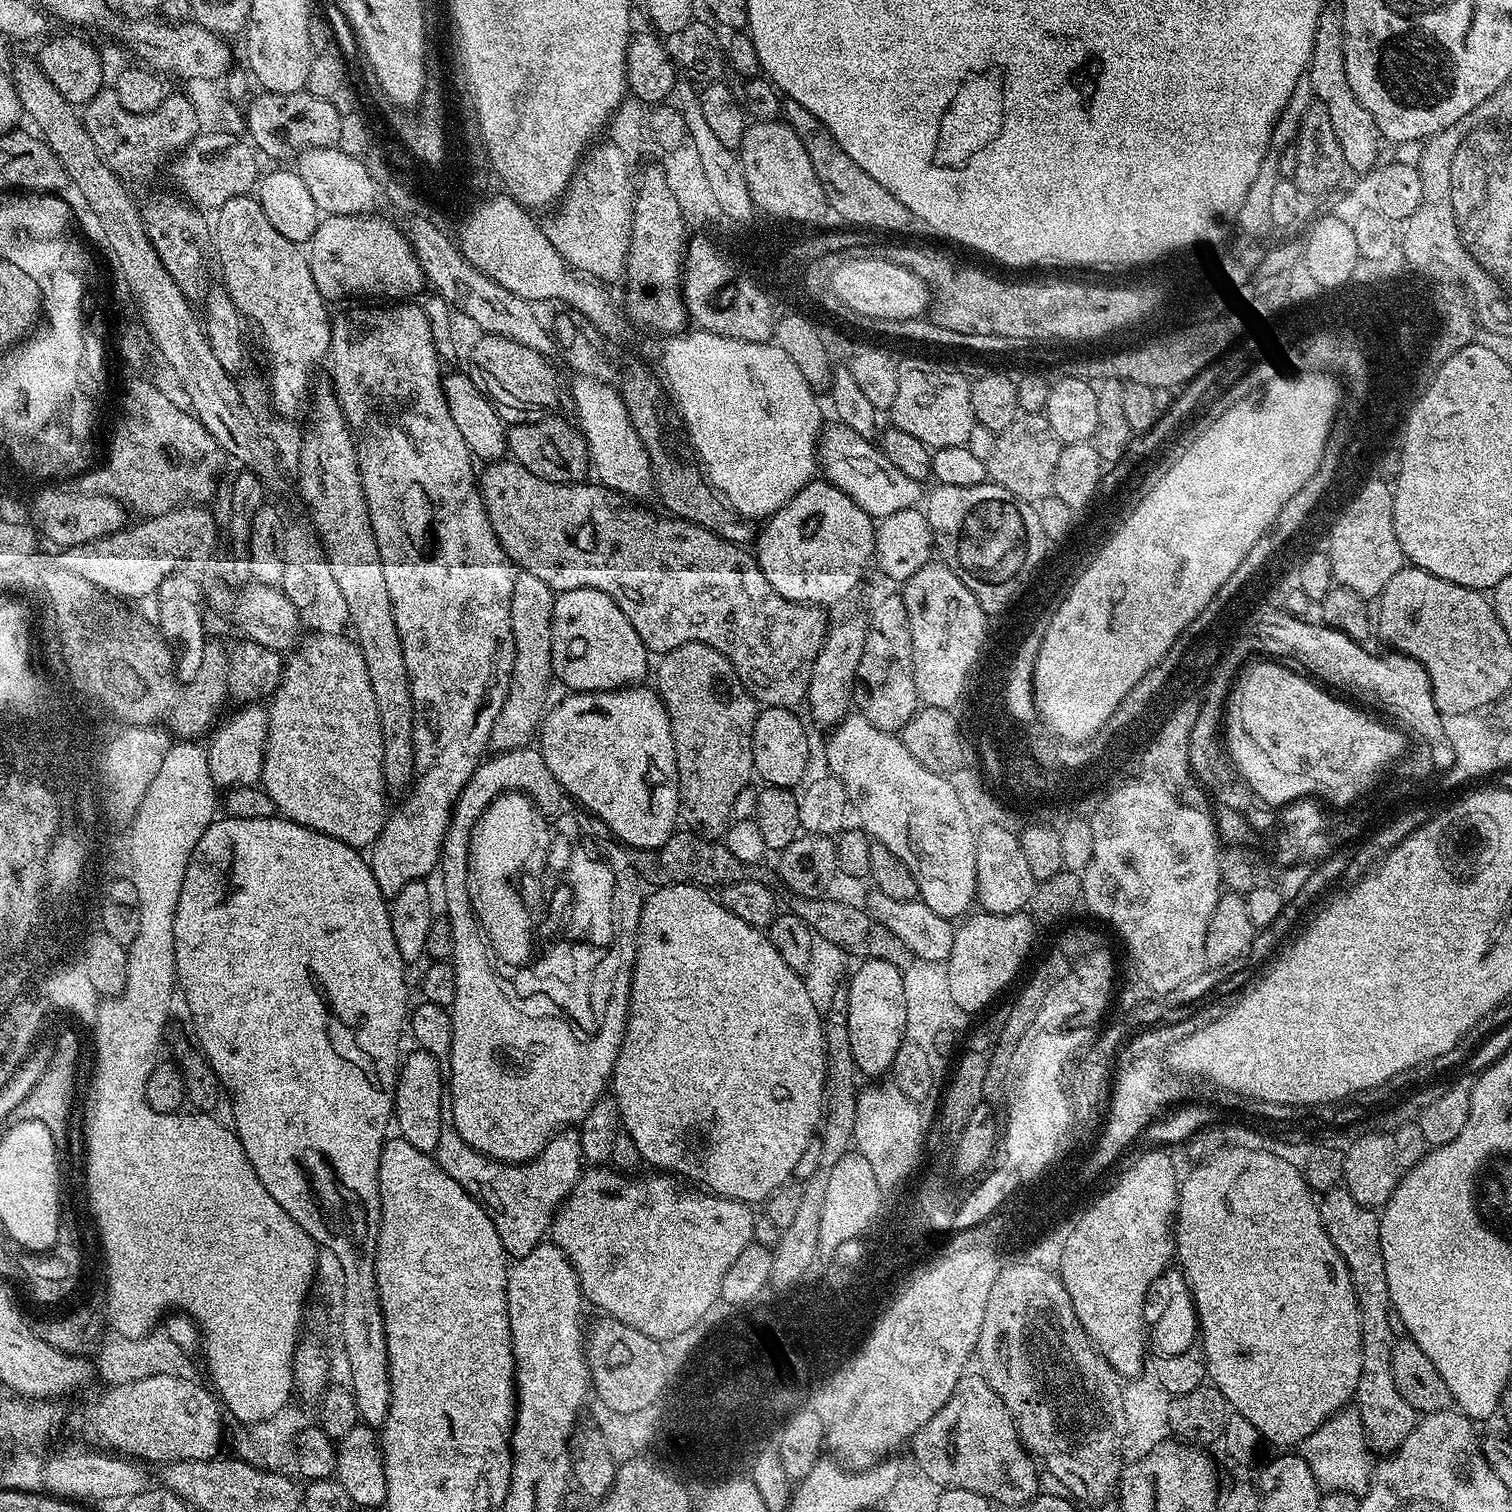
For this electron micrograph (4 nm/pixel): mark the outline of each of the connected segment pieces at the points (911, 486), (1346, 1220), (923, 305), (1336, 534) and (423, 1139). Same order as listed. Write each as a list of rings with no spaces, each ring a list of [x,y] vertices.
[[[839,422],[833,424],[833,428],[825,427],[823,429],[818,441],[818,468],[823,479],[834,486],[838,486],[838,490],[845,492],[854,502],[858,502],[858,506],[862,506],[862,510],[866,510],[866,514],[877,521],[886,519],[890,514],[898,514],[898,510],[914,508],[921,503],[921,481],[902,474],[902,470],[895,468],[890,462],[890,458],[886,458],[872,440],[860,437],[844,424]]]
[[[1343,1186],[1331,1188],[1323,1193],[1319,1206],[1326,1234],[1330,1234],[1330,1242],[1334,1242],[1338,1254],[1342,1254],[1348,1267],[1360,1311],[1362,1374],[1356,1387],[1354,1404],[1360,1413],[1360,1421],[1368,1436],[1369,1445],[1377,1453],[1380,1451],[1380,1454],[1391,1454],[1402,1446],[1402,1442],[1406,1442],[1407,1436],[1416,1426],[1418,1414],[1410,1406],[1410,1402],[1406,1402],[1406,1398],[1398,1394],[1394,1386],[1392,1369],[1394,1320],[1390,1315],[1393,1307],[1390,1286],[1386,1286],[1386,1262],[1382,1258],[1380,1241],[1380,1217],[1375,1211],[1356,1202]]]
[[[861,261],[846,264],[836,273],[836,290],[844,297],[844,308],[876,319],[914,319],[923,317],[930,308],[930,289],[924,279],[900,265]]]
[[[1380,484],[1364,489],[1348,515],[1334,522],[1328,535],[1329,558],[1333,581],[1339,586],[1354,590],[1367,600],[1374,600],[1384,592],[1390,578],[1405,567],[1404,551],[1398,546],[1398,534],[1391,523],[1388,492]]]
[[[412,1050],[403,1057],[396,1077],[396,1103],[394,1124],[400,1127],[399,1135],[414,1150],[435,1153],[438,1138],[442,1134],[442,1102],[446,1098],[446,1080],[440,1077],[442,1065],[428,1052]]]

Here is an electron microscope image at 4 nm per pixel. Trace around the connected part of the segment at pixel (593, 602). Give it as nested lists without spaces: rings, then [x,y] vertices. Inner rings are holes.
[[[579,588],[557,595],[552,615],[552,674],[572,692],[610,692],[614,688],[636,686],[644,675],[649,675],[650,653],[638,638],[638,630],[630,626],[630,618],[606,594],[593,588]]]

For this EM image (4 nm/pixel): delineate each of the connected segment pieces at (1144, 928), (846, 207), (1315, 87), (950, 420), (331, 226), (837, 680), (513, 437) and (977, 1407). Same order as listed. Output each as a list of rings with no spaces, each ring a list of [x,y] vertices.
[[[1136,784],[1133,787],[1123,788],[1123,791],[1108,794],[1103,807],[1096,810],[1091,824],[1094,834],[1094,850],[1082,874],[1087,879],[1088,900],[1091,901],[1092,908],[1095,908],[1095,919],[1100,922],[1105,920],[1124,939],[1126,952],[1134,956],[1136,966],[1142,966],[1146,970],[1152,985],[1155,985],[1157,989],[1175,988],[1176,984],[1180,984],[1182,980],[1187,980],[1188,976],[1193,976],[1193,973],[1199,971],[1200,963],[1206,954],[1206,930],[1210,926],[1214,906],[1220,901],[1222,895],[1220,878],[1222,857],[1220,847],[1222,844],[1218,839],[1213,817],[1205,810],[1192,809],[1184,805],[1175,791],[1155,787],[1153,784]]]
[[[785,99],[782,104],[782,116],[794,130],[794,134],[802,138],[802,146],[806,146],[810,162],[814,162],[814,174],[818,174],[818,182],[822,182],[829,209],[833,213],[836,211],[848,223],[845,225],[885,234],[900,232],[908,223],[913,223],[912,212],[906,210],[906,206],[902,206],[902,202],[898,202],[898,198],[894,198],[894,194],[890,194],[886,186],[874,182],[874,178],[870,178],[870,174],[866,174],[866,170],[862,170],[862,166],[858,166],[858,162],[854,162],[854,158],[850,158],[850,154],[846,154],[842,146],[838,146],[830,130],[826,130],[826,126],[818,122],[818,118],[810,114],[810,110],[806,110],[798,102]]]
[[[1328,2],[1321,8],[1306,77],[1310,81],[1315,99],[1327,106],[1331,126],[1338,137],[1339,146],[1342,147],[1344,165],[1353,173],[1370,172],[1379,163],[1382,137],[1373,115],[1358,102],[1350,89],[1349,79],[1346,78],[1344,13],[1339,3]]]
[[[900,360],[898,370],[898,394],[890,409],[891,423],[906,434],[914,434],[918,442],[935,450],[946,446],[965,446],[970,438],[970,430],[975,426],[974,410],[970,402],[972,385],[969,377],[935,364],[932,360]]]
[[[367,215],[362,216],[324,216],[320,221],[318,230],[312,236],[310,241],[310,255],[308,256],[308,265],[310,266],[310,274],[314,274],[314,286],[324,295],[325,301],[344,300],[347,296],[385,296],[388,302],[404,302],[409,298],[416,298],[423,288],[426,288],[424,271],[420,265],[420,260],[416,257],[416,253],[412,250],[412,241],[400,228],[395,228],[388,220],[368,220]]]
[[[862,615],[848,616],[831,625],[828,635],[824,637],[822,650],[818,650],[818,658],[814,662],[812,677],[808,683],[806,708],[812,711],[812,720],[827,730],[835,729],[836,725],[849,715],[856,694],[856,671],[858,662],[862,662],[862,646],[866,646],[868,621]]]
[[[553,414],[533,424],[513,424],[507,429],[506,439],[511,459],[515,460],[517,464],[526,466],[526,470],[530,470],[530,474],[534,474],[546,482],[575,484],[583,481],[587,477],[584,476],[587,472],[589,475],[588,443],[584,440],[584,433],[571,419],[565,418],[563,415]]]
[[[968,1374],[960,1379],[946,1406],[942,1406],[942,1410],[938,1410],[938,1414],[934,1414],[934,1418],[930,1418],[930,1422],[926,1422],[926,1426],[916,1432],[911,1439],[912,1451],[918,1455],[932,1479],[940,1483],[951,1484],[953,1488],[962,1490],[974,1490],[974,1494],[982,1494],[996,1506],[1027,1506],[1040,1492],[1041,1473],[1036,1472],[1037,1461],[1020,1441],[1010,1410],[1006,1410],[1006,1402],[998,1398],[998,1394],[985,1382],[983,1375],[975,1375]]]

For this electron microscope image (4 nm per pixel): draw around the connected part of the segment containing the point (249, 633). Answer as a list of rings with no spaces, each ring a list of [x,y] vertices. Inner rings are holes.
[[[259,582],[253,585],[253,588],[213,587],[210,592],[211,607],[213,604],[218,615],[225,616],[232,624],[237,624],[245,632],[243,635],[247,639],[255,640],[263,648],[269,648],[271,652],[291,653],[302,640],[302,635],[300,636],[302,612],[295,608],[279,587]]]

